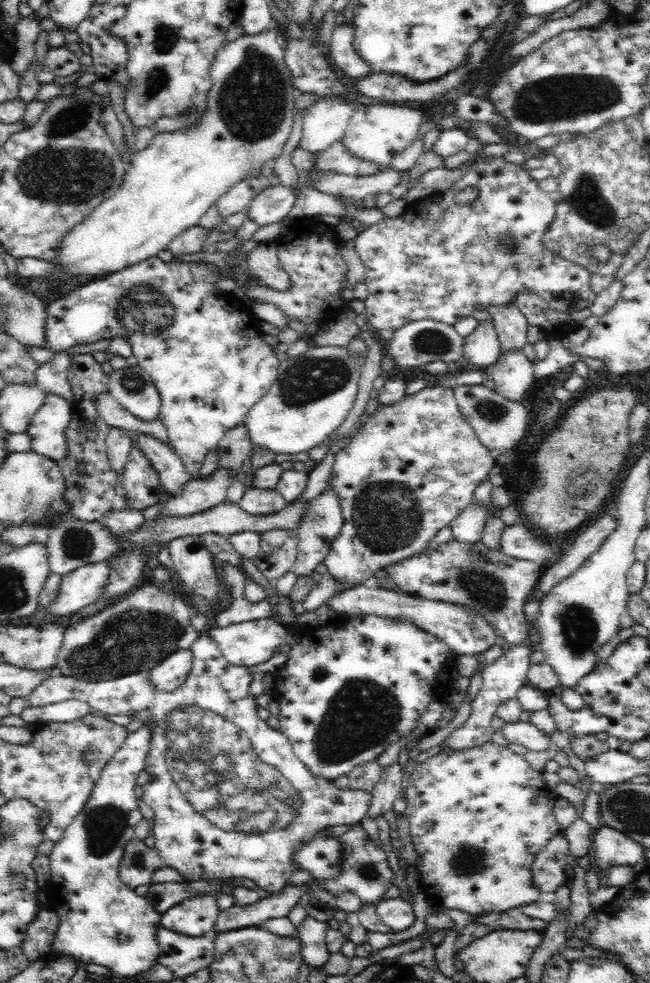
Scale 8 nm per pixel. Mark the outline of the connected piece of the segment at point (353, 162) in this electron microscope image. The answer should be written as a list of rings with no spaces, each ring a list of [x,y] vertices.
[[[344,136],[324,150],[312,152],[312,157],[312,166],[308,172],[311,174],[309,184],[314,188],[317,180],[326,173],[361,177],[376,174],[381,169],[379,164],[371,160],[354,156],[344,145]]]

